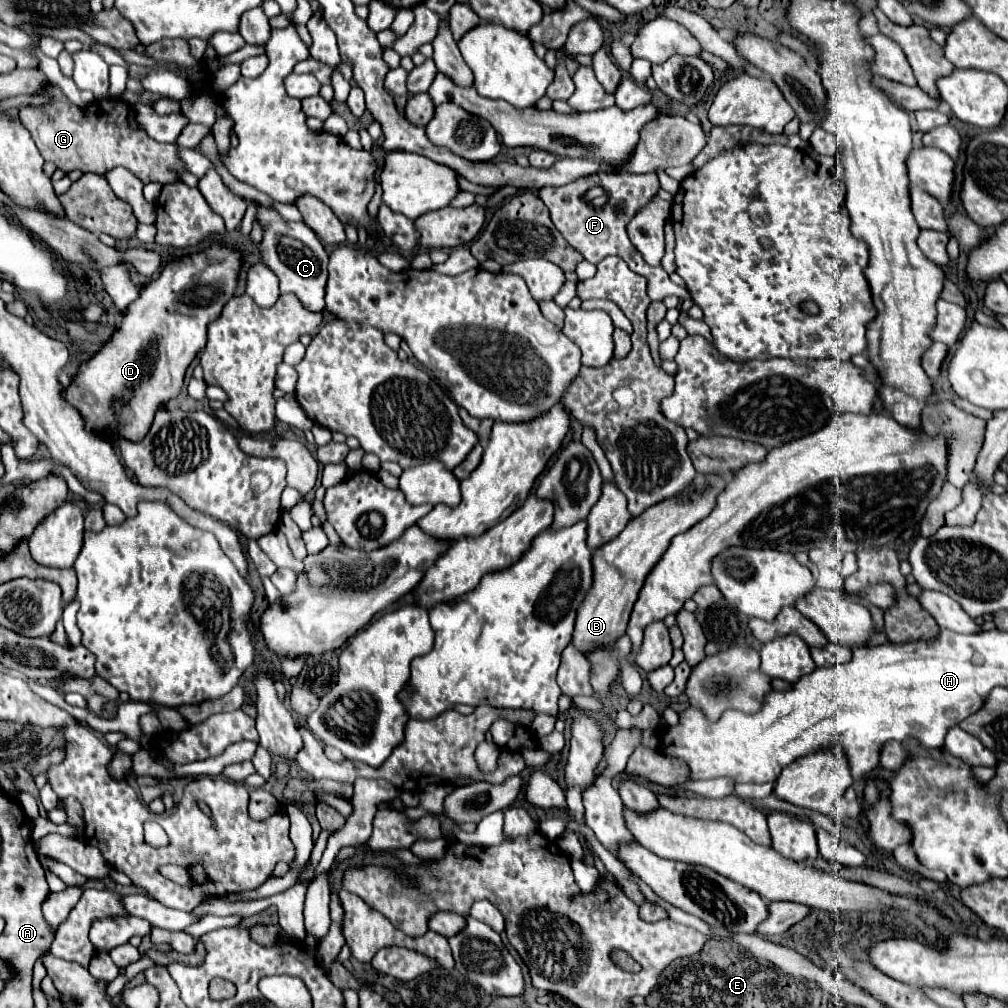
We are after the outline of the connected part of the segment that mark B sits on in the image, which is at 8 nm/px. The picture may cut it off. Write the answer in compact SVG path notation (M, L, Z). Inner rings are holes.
M708 475L708 483L710 483L710 491L690 501L682 503L678 499L666 499L658 505L652 505L652 509L646 509L642 515L632 519L618 537L604 543L600 549L592 551L594 581L592 581L592 589L586 593L576 613L576 625L572 635L572 645L582 655L588 655L596 649L612 649L612 651L616 649L616 637L626 635L626 623L630 619L632 607L638 599L638 591L642 589L650 569L660 561L672 537L684 533L712 511L716 503L716 495L726 485L724 479L718 475Z

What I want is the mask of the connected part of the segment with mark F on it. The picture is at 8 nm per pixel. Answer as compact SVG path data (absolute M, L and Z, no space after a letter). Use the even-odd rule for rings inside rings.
M594 173L592 177L582 177L580 181L574 181L572 185L562 187L542 187L538 191L538 197L544 201L544 205L550 211L550 219L556 225L556 229L564 235L564 239L578 249L586 261L592 261L594 265L600 263L608 255L622 257L628 267L648 279L648 297L652 301L662 301L664 297L676 295L680 299L690 297L690 293L676 283L662 267L648 265L636 247L632 245L626 225L628 221L652 201L652 197L658 193L660 183L656 173L644 173L644 177L636 177L636 173Z

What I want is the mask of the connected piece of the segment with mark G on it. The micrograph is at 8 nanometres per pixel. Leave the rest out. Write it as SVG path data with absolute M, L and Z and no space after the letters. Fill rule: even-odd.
M48 85L54 95L54 101L46 107L22 107L20 121L32 133L36 147L44 161L54 163L64 173L80 169L82 173L100 173L104 175L112 167L126 167L140 181L160 181L176 183L180 181L180 171L184 169L182 159L178 157L176 145L160 145L152 141L144 131L138 129L134 111L130 105L106 99L94 101L88 109L72 105L56 85Z

